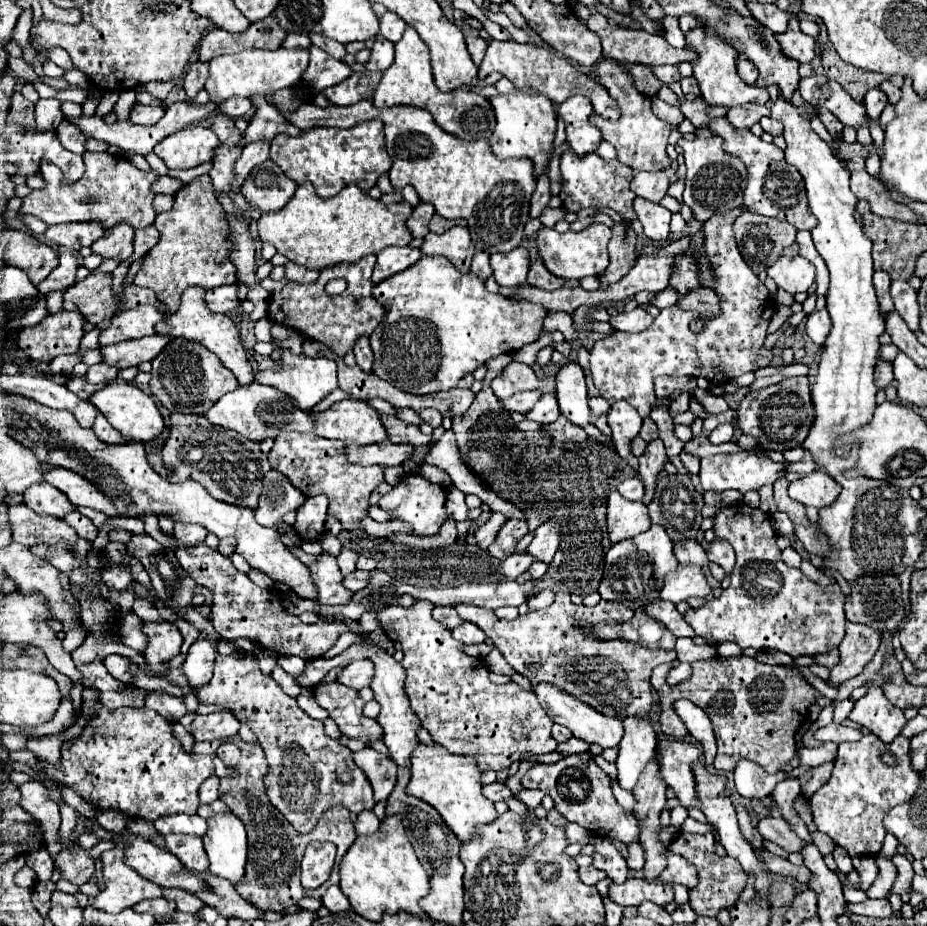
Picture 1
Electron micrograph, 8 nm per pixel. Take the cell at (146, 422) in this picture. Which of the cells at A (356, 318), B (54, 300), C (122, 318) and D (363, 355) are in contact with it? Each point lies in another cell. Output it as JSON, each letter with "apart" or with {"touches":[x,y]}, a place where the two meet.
{"A":"apart","B":"apart","C":"apart","D":"apart"}

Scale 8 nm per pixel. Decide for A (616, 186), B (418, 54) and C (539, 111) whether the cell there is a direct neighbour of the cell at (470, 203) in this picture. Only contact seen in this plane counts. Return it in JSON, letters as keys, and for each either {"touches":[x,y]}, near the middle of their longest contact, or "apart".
{"A":"apart","B":{"touches":[434,121]},"C":{"touches":[512,157]}}

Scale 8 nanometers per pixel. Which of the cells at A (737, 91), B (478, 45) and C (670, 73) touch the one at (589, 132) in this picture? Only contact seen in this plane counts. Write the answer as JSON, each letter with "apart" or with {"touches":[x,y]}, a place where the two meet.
{"A":"apart","B":"apart","C":"apart"}

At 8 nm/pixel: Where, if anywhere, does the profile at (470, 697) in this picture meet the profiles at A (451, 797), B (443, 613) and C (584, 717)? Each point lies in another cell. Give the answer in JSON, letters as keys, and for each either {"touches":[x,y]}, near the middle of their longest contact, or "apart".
{"A":{"touches":[460,754]},"B":{"touches":[438,620]},"C":{"touches":[542,706]}}

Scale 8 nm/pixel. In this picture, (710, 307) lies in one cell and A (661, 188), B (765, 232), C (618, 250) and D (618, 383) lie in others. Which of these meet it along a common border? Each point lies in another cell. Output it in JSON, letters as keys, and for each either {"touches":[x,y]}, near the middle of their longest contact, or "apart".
{"A":"apart","B":"apart","C":"apart","D":{"touches":[699,314]}}

